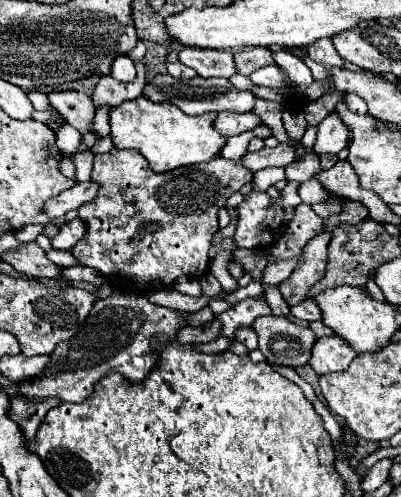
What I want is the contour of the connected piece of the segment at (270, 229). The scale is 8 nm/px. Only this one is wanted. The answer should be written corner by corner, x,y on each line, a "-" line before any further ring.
288,181
288,185
280,191
280,197
278,199
272,199
268,193
254,189
236,207
236,213
238,213
236,235
234,235
236,245
242,247
242,249
268,249
268,247
272,247
282,237
288,221
292,219
294,209
300,203
302,203
302,199
298,195
298,183
296,181

